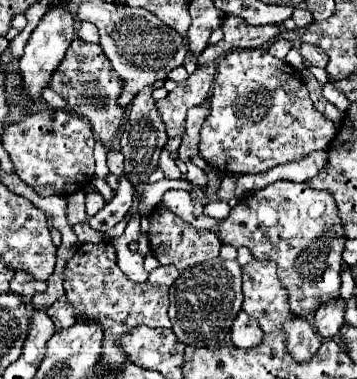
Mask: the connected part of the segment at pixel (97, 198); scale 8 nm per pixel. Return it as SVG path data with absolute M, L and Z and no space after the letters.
M84 191L84 195L86 195L86 211L88 211L88 217L94 217L104 205L106 205L106 201L102 199L102 195L100 193L96 193L96 191Z

